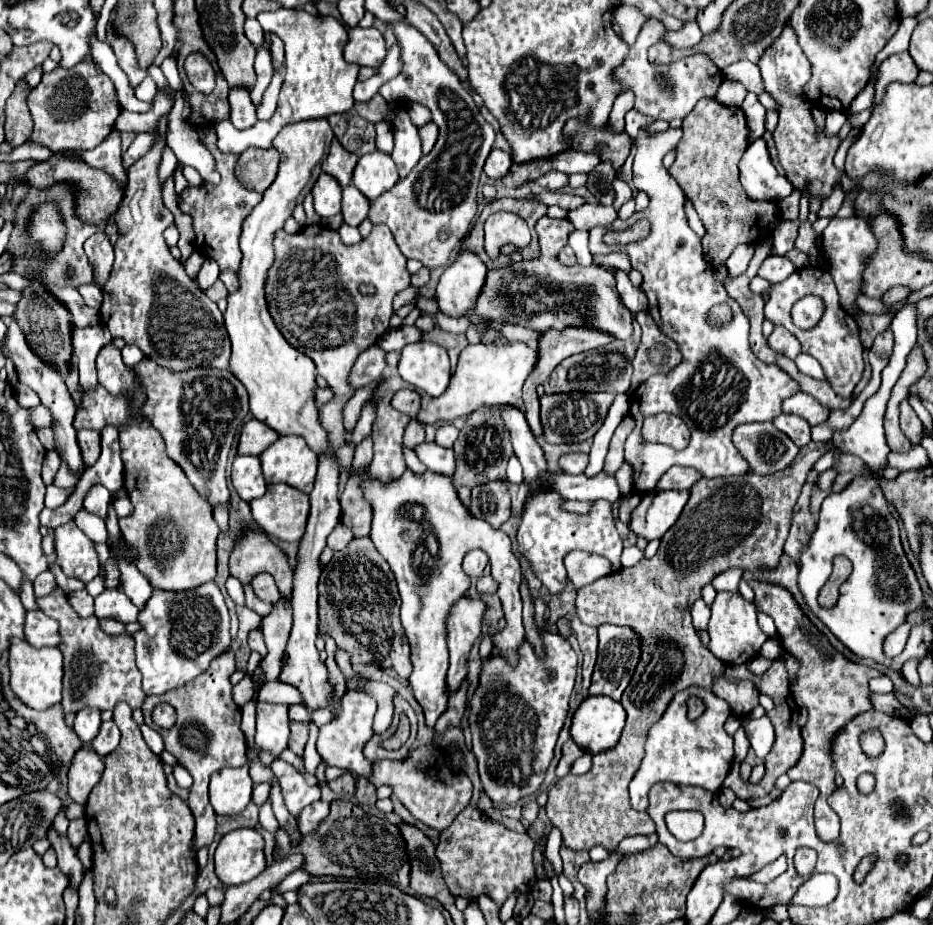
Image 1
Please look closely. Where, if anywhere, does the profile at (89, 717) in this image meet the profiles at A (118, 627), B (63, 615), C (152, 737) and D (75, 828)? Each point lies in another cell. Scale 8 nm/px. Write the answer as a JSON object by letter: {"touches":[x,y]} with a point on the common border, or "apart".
{"A":"apart","B":{"touches":[90,708]},"C":"apart","D":"apart"}

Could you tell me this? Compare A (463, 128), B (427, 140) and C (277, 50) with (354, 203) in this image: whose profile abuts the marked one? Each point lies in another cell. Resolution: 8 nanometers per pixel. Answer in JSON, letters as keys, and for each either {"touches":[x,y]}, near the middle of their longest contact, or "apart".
{"A":{"touches":[368,210]},"B":"apart","C":"apart"}

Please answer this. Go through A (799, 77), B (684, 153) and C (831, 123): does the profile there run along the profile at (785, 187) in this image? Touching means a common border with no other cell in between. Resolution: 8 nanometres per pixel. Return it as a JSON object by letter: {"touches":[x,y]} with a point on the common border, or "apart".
{"A":{"touches":[789,181]},"B":{"touches":[742,186]},"C":"apart"}

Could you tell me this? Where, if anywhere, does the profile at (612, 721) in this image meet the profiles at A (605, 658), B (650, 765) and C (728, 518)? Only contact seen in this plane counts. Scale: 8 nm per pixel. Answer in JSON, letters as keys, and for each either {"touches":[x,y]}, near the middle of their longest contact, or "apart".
{"A":{"touches":[605,695]},"B":"apart","C":{"touches":[621,731]}}

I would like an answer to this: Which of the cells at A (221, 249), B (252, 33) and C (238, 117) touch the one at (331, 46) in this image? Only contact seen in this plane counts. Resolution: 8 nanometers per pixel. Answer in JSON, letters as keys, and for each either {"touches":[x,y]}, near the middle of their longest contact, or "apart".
{"A":{"touches":[218,148]},"B":{"touches":[261,26]},"C":{"touches":[241,128]}}

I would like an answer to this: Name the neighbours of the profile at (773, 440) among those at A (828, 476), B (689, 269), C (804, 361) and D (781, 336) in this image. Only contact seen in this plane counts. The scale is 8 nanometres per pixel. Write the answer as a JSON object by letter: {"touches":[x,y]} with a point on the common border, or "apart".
{"A":"apart","B":{"touches":[736,446]},"C":"apart","D":"apart"}

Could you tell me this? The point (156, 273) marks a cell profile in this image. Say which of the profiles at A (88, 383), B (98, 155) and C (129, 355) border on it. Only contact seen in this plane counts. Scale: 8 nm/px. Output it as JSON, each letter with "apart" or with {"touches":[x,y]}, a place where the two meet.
{"A":{"touches":[108,329]},"B":{"touches":[127,180]},"C":{"touches":[137,347]}}

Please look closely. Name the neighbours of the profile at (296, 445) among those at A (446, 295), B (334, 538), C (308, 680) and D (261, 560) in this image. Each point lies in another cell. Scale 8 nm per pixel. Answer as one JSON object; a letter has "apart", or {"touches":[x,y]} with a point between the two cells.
{"A":"apart","B":"apart","C":{"touches":[316,474]},"D":"apart"}

